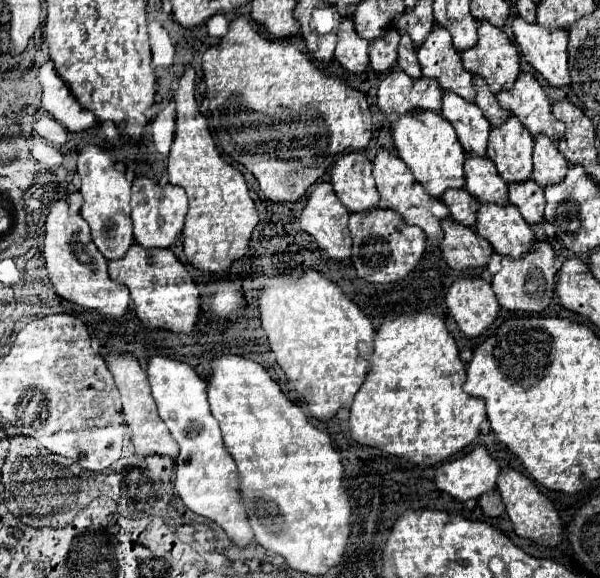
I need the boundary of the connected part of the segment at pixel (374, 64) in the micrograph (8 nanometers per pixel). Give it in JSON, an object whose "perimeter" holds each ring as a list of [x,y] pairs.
{"perimeter":[[[390,28],[384,38],[378,38],[370,44],[370,68],[378,74],[386,74],[398,64],[398,42],[400,34]]]}

